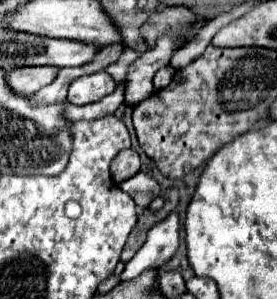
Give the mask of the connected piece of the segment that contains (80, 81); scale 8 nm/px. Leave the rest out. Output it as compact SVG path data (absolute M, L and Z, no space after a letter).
M92 73L92 75L82 75L78 79L72 79L68 87L68 103L72 105L88 105L94 101L100 101L102 97L110 95L116 87L116 81L106 73Z

